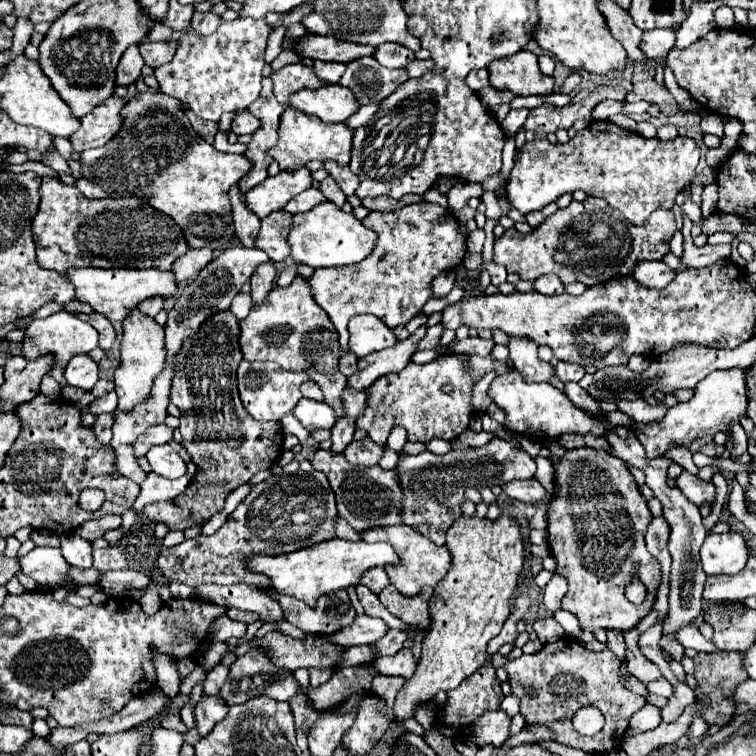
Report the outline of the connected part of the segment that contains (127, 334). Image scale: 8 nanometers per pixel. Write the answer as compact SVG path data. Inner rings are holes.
M137 307L123 319L123 339L121 339L121 365L117 367L113 381L115 393L119 397L119 409L131 409L133 405L145 401L151 393L151 385L157 373L165 367L165 341L163 327L149 315L141 313Z

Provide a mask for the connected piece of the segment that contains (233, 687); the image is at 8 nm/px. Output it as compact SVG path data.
M249 649L243 657L237 657L237 661L229 667L229 677L227 677L225 685L219 689L217 695L227 705L237 705L237 703L245 703L245 701L249 701L251 697L257 697L257 695L267 695L275 701L289 701L297 693L299 693L297 691L297 681L295 681L291 671L277 669L265 657L265 653L261 653L261 649Z

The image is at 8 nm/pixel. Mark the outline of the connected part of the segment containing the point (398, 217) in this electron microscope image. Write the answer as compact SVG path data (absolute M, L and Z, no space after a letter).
M421 201L387 213L371 211L365 219L361 219L361 223L377 233L373 251L361 263L315 269L315 273L309 277L311 295L335 325L343 353L349 351L349 317L357 313L371 313L381 317L389 329L409 323L429 301L431 281L445 271L457 269L467 253L465 235L459 231L455 215L449 209L433 203Z

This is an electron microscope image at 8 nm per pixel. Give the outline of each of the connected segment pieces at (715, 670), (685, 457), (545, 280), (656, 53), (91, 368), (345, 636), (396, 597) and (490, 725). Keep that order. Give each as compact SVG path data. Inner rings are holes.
M715 651L715 653L697 653L693 657L695 661L695 673L699 687L695 689L695 703L699 705L697 715L707 721L707 725L727 725L733 715L733 689L743 683L745 669L741 669L741 655L735 651ZM703 697L709 699L709 705L703 707Z
M677 447L677 449L669 449L669 451L667 451L667 457L671 457L675 463L679 463L685 471L697 475L699 467L695 467L695 463L693 463L693 459L691 459L691 451L687 451L687 449L683 449L683 447Z
M541 275L533 281L533 289L541 295L561 295L563 293L563 283L559 281L559 277Z
M655 29L655 31L643 33L639 47L649 59L665 57L669 49L675 47L675 33L671 29Z
M89 355L73 357L65 369L65 381L71 387L91 391L99 381L99 365Z
M359 615L351 625L345 629L339 629L337 633L323 635L327 641L341 645L341 647L353 647L353 645L371 645L373 641L379 641L385 633L387 625L381 619L369 617L369 615Z
M393 585L385 587L379 593L379 601L403 623L421 625L421 629L429 627L429 597L433 595L431 587L425 587L415 597L405 597L393 589Z
M485 711L479 715L471 725L471 739L483 747L483 745L503 745L503 741L509 737L509 723L511 719L503 711Z

